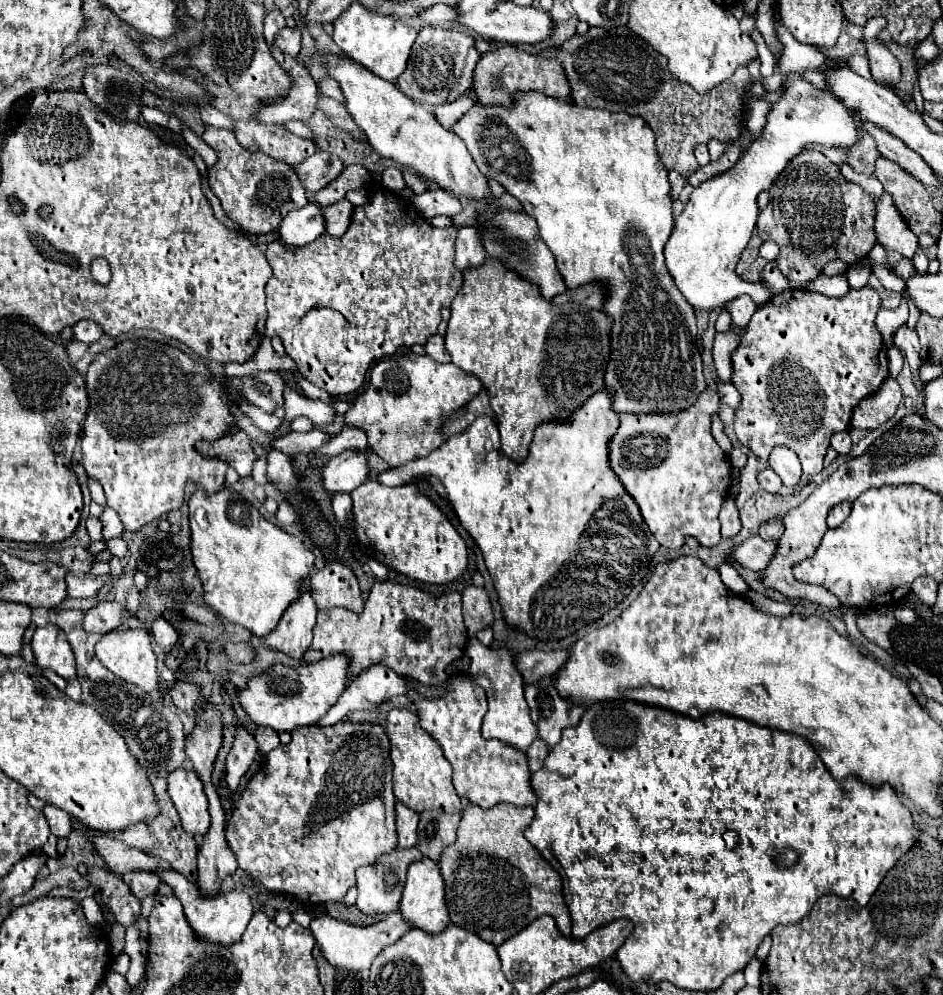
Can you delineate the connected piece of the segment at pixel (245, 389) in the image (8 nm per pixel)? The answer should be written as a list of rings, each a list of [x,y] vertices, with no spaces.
[[[274,371],[254,373],[252,377],[242,379],[224,379],[222,387],[236,387],[244,399],[262,407],[268,413],[274,413],[276,407],[284,405],[286,383]]]

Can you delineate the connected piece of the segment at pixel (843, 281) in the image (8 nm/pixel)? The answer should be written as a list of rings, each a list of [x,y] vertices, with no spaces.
[[[840,273],[840,275],[834,275],[834,277],[824,277],[824,275],[820,275],[820,277],[818,277],[816,281],[812,281],[806,289],[808,289],[808,291],[824,293],[824,295],[828,295],[828,297],[840,297],[840,295],[844,295],[846,291],[850,291],[846,273]]]

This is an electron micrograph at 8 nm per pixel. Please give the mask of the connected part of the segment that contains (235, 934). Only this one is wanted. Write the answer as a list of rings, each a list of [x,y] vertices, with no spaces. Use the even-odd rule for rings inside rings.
[[[158,871],[158,875],[164,883],[168,883],[174,889],[174,895],[182,901],[184,915],[186,915],[190,927],[196,931],[196,935],[200,935],[212,943],[222,943],[222,945],[230,945],[240,939],[240,935],[246,929],[246,923],[250,921],[250,917],[254,913],[250,895],[246,891],[230,889],[226,893],[218,891],[218,895],[202,895],[202,891],[198,891],[196,883],[192,883],[190,879],[186,879],[184,875],[180,875],[176,871]]]

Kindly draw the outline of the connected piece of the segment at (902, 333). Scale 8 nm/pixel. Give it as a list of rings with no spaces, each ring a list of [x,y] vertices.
[[[902,325],[894,335],[894,345],[906,355],[910,369],[912,369],[912,375],[914,375],[914,383],[916,383],[916,387],[922,389],[922,381],[918,379],[918,369],[920,369],[922,361],[920,361],[920,343],[918,343],[916,329]]]

